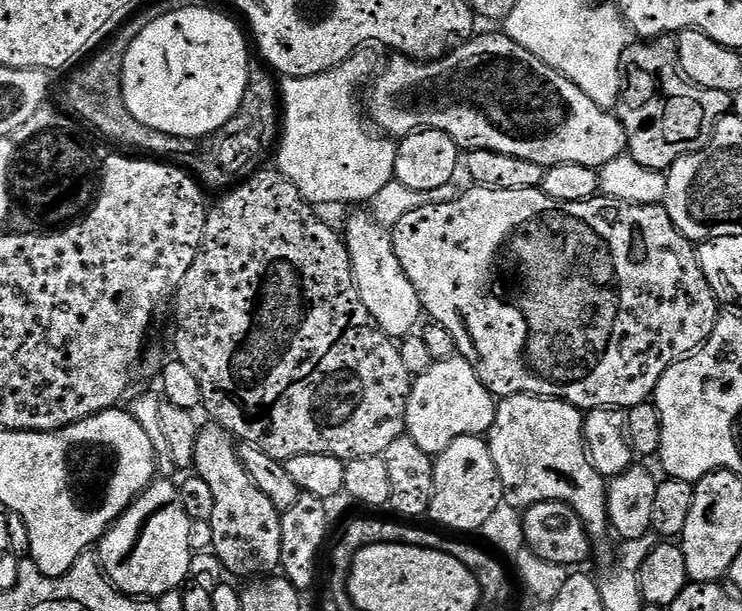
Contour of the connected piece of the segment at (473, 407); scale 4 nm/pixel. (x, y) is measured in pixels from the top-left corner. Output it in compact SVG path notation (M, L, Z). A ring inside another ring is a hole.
M437 360L429 363L421 376L415 377L412 394L406 406L404 427L406 435L430 457L437 457L454 438L463 436L484 436L491 432L496 417L497 397L488 391L486 385L472 369L472 360Z

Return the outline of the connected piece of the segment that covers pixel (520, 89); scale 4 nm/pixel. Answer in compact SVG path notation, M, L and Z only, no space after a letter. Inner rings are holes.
M503 31L488 32L485 36L473 35L471 38L465 39L461 48L449 51L447 54L427 62L413 60L407 56L399 54L393 55L392 61L381 70L375 73L374 79L371 81L372 89L366 92L366 112L370 117L371 123L375 125L379 131L387 134L392 138L403 138L418 132L425 128L433 128L442 134L446 134L454 141L462 150L468 152L477 152L478 150L490 150L498 154L506 154L514 158L522 158L526 162L534 162L540 164L544 169L553 168L559 164L573 164L574 166L586 166L587 168L595 168L597 170L605 168L610 162L614 162L619 156L625 155L628 150L628 139L626 138L626 130L622 126L619 116L613 114L609 109L598 106L598 102L586 98L586 94L582 94L582 90L578 90L578 86L574 86L574 82L570 82L570 78L566 78L558 70L554 70L550 66L546 66L546 62L542 62L534 54L530 54L530 50L522 50L522 46L518 46L518 42L514 42Z

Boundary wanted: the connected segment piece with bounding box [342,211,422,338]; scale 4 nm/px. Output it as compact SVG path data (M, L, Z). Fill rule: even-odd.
M364 212L350 217L348 229L343 229L342 232L352 259L356 289L360 291L366 310L370 310L374 322L385 334L393 338L408 336L415 330L416 323L417 328L421 323L420 294L410 282L410 278L406 278L402 262L394 254L391 231L378 223L373 215Z

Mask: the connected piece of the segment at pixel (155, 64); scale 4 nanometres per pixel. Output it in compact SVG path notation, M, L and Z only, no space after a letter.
M199 6L174 10L173 13L168 13L164 17L158 18L157 21L151 22L134 38L134 42L124 59L124 71L120 78L120 86L124 90L126 110L130 110L130 114L134 114L134 118L138 118L138 122L142 122L142 126L150 126L162 134L170 134L178 138L190 138L193 142L215 134L222 126L226 126L226 122L230 122L230 118L236 116L236 112L244 104L244 95L250 87L250 81L248 81L248 44L250 48L250 40L246 32L245 36L243 30L230 17L223 16L222 13L215 12L212 8L199 8Z

